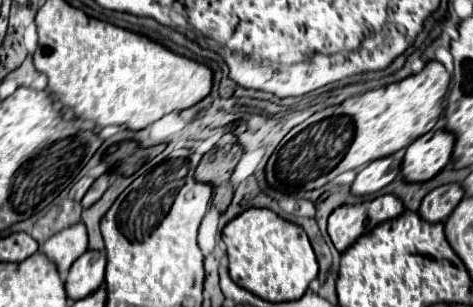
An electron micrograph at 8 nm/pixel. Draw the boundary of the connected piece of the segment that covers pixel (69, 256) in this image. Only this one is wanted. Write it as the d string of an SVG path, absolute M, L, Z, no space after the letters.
M77 223L47 239L41 253L55 263L61 279L65 279L73 261L81 257L85 251L87 251L87 229L83 223Z

